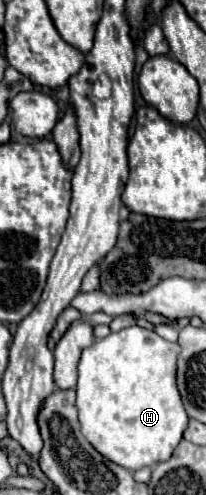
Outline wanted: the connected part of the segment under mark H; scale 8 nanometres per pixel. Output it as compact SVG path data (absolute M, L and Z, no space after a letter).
M97 325L94 334L96 342L81 354L79 380L75 386L83 436L101 456L131 472L169 460L189 420L176 383L177 356L181 348L175 342L163 340L153 330L143 330L139 326L111 332L108 325Z

